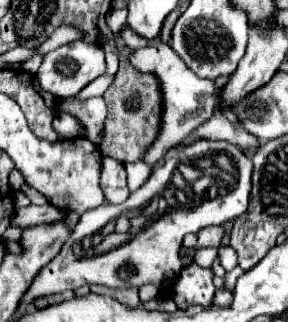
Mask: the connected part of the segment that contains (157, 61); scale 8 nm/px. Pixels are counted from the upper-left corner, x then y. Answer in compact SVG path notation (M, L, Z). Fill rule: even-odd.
M158 42L154 46L146 46L142 50L136 50L130 56L130 62L140 72L152 72L158 76L164 96L164 108L162 108L162 130L154 146L146 152L144 162L148 166L154 166L160 158L164 158L172 148L176 148L194 128L198 128L202 122L206 122L212 116L212 110L216 106L216 86L212 80L198 78L186 64L176 56L176 52L164 44Z

